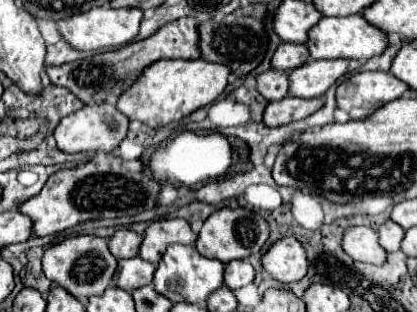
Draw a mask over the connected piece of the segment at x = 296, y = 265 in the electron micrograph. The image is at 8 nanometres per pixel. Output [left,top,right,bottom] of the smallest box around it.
[261,236,307,282]

